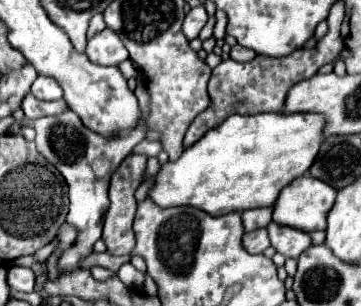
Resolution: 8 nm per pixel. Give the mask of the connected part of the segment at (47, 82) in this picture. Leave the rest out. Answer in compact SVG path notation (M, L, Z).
M38 76L32 84L32 94L40 100L60 100L62 98L62 88L58 82L50 76Z

